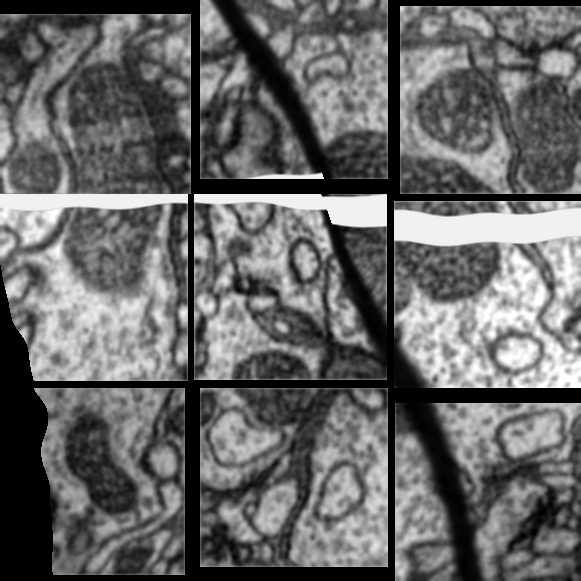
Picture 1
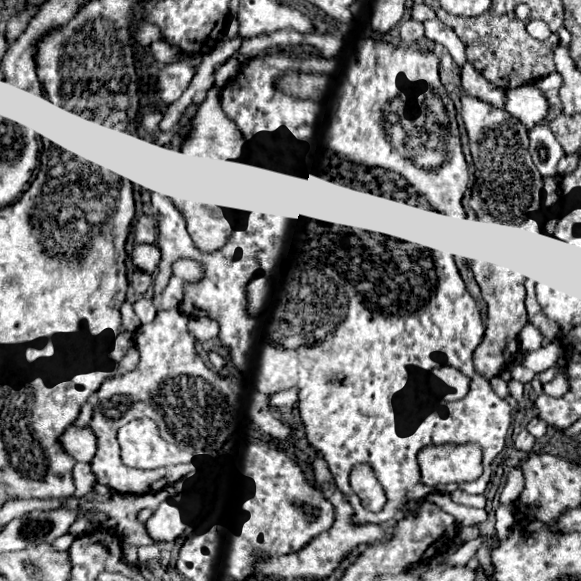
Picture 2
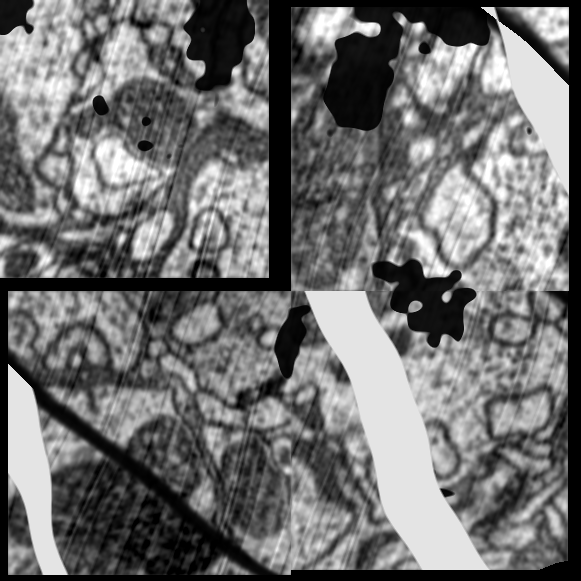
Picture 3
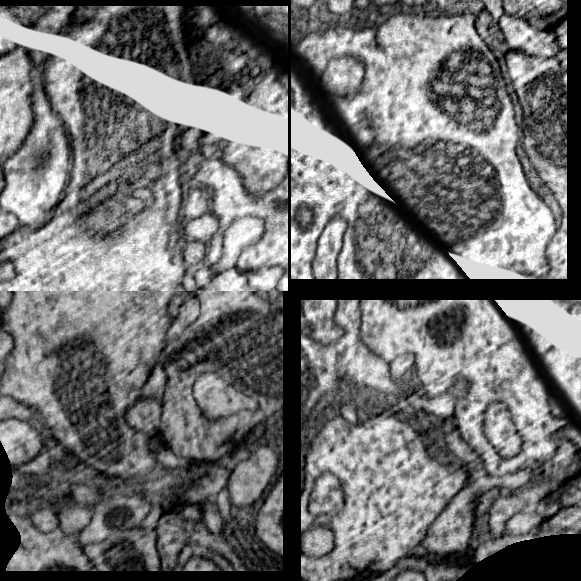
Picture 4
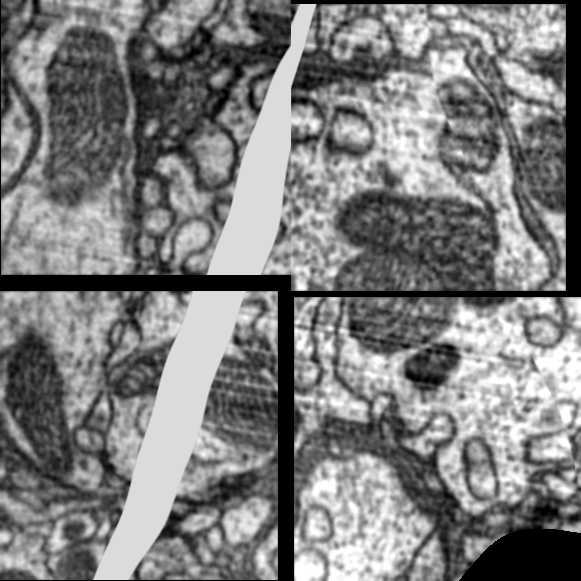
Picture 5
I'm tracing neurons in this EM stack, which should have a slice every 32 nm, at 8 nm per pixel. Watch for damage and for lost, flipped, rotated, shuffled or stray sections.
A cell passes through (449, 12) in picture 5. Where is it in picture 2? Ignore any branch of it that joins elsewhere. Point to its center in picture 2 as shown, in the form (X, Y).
(421, 13)

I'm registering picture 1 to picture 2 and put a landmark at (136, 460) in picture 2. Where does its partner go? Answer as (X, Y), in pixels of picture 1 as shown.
(231, 455)

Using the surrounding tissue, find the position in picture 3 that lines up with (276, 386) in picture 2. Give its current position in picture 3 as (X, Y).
(301, 380)

